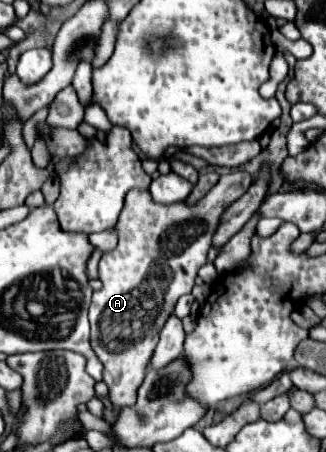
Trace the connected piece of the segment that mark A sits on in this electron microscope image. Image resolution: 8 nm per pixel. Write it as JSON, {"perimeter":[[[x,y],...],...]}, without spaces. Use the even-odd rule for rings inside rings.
{"perimeter":[[[233,170],[229,174],[223,174],[221,180],[209,190],[207,196],[203,196],[197,204],[189,206],[187,202],[161,206],[155,204],[149,198],[149,190],[133,188],[125,196],[125,206],[119,214],[117,224],[113,230],[117,232],[117,246],[101,256],[99,262],[99,280],[103,282],[103,288],[93,292],[91,306],[89,306],[89,320],[91,320],[91,346],[97,358],[107,366],[107,388],[109,388],[109,400],[115,406],[131,406],[135,404],[137,388],[141,386],[149,358],[153,354],[153,348],[159,340],[159,330],[171,316],[175,302],[179,296],[189,294],[199,266],[207,264],[207,252],[211,248],[211,240],[219,228],[219,218],[223,212],[239,200],[247,192],[251,184],[249,172]]]}

